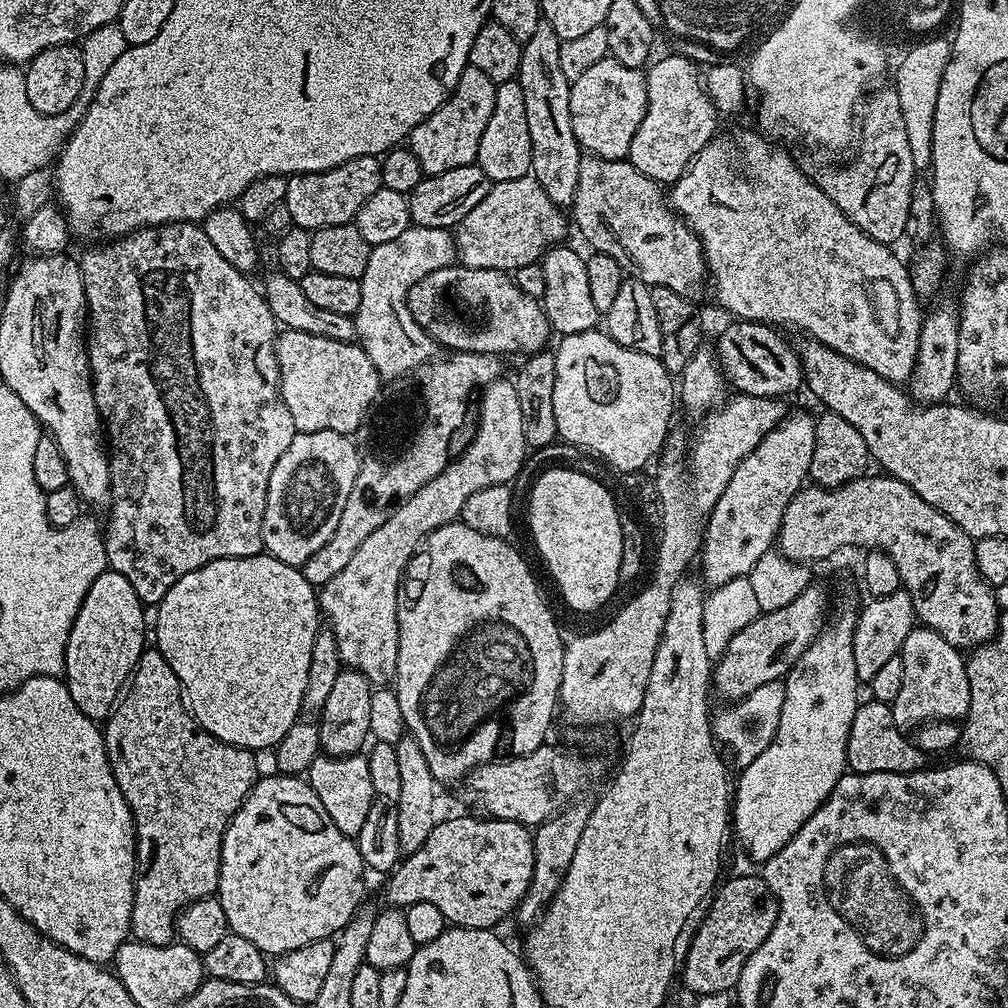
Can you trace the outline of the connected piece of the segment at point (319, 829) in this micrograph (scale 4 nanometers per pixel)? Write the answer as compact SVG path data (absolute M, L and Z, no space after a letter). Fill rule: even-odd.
M261 775L257 779L256 785L250 790L250 794L242 802L242 806L226 826L226 834L222 838L222 854L220 855L220 881L216 887L216 892L218 899L222 902L222 910L226 910L226 922L230 931L254 942L254 946L258 946L258 950L262 950L269 957L275 958L286 955L290 950L298 950L310 942L335 937L348 925L352 915L362 906L360 871L365 871L366 865L360 856L360 848L356 845L355 839L342 834L342 830L338 830L338 826L334 826L334 822L330 822L330 814L326 814L322 801L319 800L318 794L314 794L314 790L308 785L307 779L300 776L271 775Z

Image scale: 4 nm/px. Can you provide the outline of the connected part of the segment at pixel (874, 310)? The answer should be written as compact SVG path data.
M724 132L713 136L712 141L696 155L687 172L677 178L670 188L670 207L676 215L692 227L693 232L704 247L704 263L708 266L710 284L716 287L716 300L728 312L733 312L733 317L740 320L754 320L761 324L789 324L792 328L801 328L805 337L822 342L830 346L838 354L874 370L874 374L882 374L882 378L889 380L891 384L900 386L912 379L912 371L916 365L918 354L918 342L920 341L920 325L922 323L921 301L918 299L912 285L912 274L907 263L903 264L892 253L889 245L878 242L867 236L834 202L821 190L819 183L812 180L792 161L790 153L771 144L767 135L756 132Z

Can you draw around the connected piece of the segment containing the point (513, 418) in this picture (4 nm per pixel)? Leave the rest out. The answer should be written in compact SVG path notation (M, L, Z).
M501 378L493 384L487 384L479 393L480 421L476 424L476 433L468 444L468 449L460 457L453 459L426 486L422 486L406 500L401 500L392 509L392 515L354 550L354 558L340 573L334 574L330 582L322 585L318 592L318 603L327 627L331 628L338 642L338 654L341 665L355 668L361 672L373 686L388 686L396 679L398 666L398 590L406 569L413 563L412 555L423 545L434 529L443 524L453 523L463 513L466 498L484 490L486 486L499 484L511 485L512 479L520 472L524 464L524 455L530 452L526 434L522 434L522 406L518 402L518 390L511 379Z

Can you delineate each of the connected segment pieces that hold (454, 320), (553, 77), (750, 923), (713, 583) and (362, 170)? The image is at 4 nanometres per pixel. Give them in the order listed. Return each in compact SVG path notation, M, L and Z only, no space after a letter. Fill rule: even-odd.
M453 266L434 270L434 274L426 274L410 290L408 305L414 318L429 334L437 345L454 352L520 352L531 354L539 352L550 337L548 319L544 313L543 303L530 294L522 294L518 290L515 279L502 270L482 270L481 268L466 268Z
M540 23L534 30L534 38L523 41L520 49L519 81L526 98L526 123L530 125L532 147L531 175L546 190L550 200L562 209L576 201L578 190L578 166L582 149L574 138L574 126L570 126L570 90L572 85L562 74L558 59L560 49L558 34L549 24Z
M759 875L736 876L733 880L726 880L715 889L707 905L708 913L700 929L693 934L688 953L682 956L684 984L690 991L696 992L697 997L715 992L731 993L742 974L742 966L746 966L746 958L750 958L750 954L766 942L778 918L776 896Z
M804 412L785 415L774 430L764 435L755 450L742 458L704 526L698 568L700 564L705 585L717 588L734 578L747 576L762 554L773 551L786 506L790 506L808 480L815 429L811 415L808 417Z
M374 156L354 158L350 162L342 162L342 166L334 166L325 172L307 172L301 176L288 177L284 204L290 210L293 225L298 228L315 230L326 226L351 224L355 221L358 210L382 187L380 161Z

